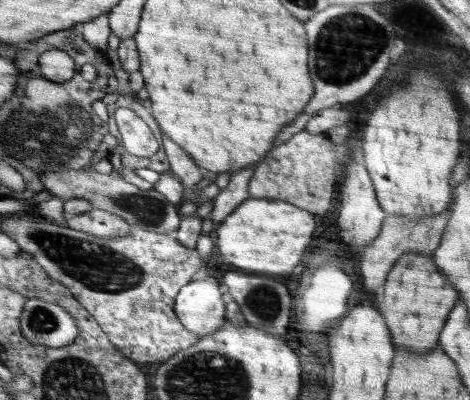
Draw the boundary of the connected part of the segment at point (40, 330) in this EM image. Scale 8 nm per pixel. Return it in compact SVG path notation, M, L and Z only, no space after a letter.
M30 299L20 314L21 335L44 347L66 347L79 335L74 316L56 303Z

